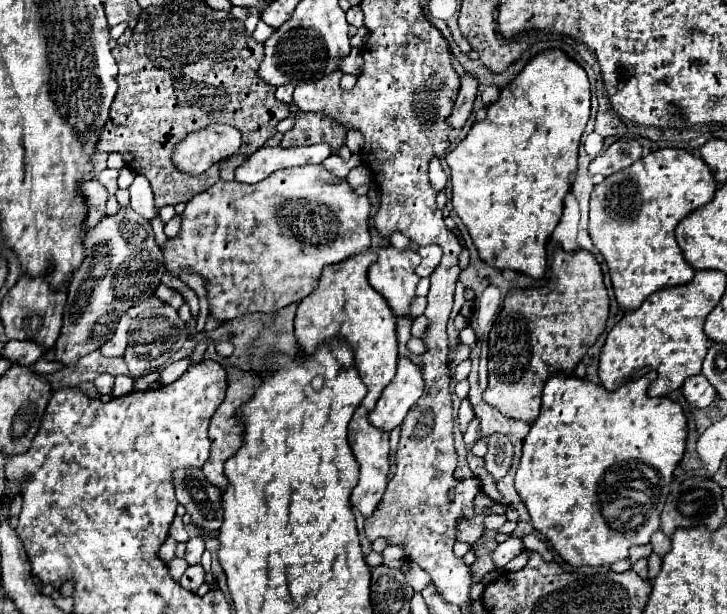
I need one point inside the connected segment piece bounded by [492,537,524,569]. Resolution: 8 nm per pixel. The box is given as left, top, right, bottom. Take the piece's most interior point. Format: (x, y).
(509, 549)

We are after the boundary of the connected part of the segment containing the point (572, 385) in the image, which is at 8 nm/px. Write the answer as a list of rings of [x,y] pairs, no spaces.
[[[650,371],[646,375],[642,375],[640,379],[632,379],[626,381],[622,387],[618,387],[616,391],[608,391],[602,385],[592,383],[590,379],[580,379],[576,375],[564,375],[564,373],[556,373],[552,375],[542,391],[542,409],[538,419],[530,425],[530,431],[524,439],[524,447],[522,447],[522,457],[520,457],[520,465],[516,471],[516,479],[514,479],[514,487],[520,495],[520,499],[524,501],[530,517],[532,517],[532,525],[534,529],[538,529],[550,543],[552,547],[560,553],[560,557],[574,565],[574,567],[582,567],[582,565],[610,565],[616,563],[620,559],[628,557],[628,547],[630,545],[646,545],[650,543],[650,535],[660,527],[660,513],[664,507],[664,501],[670,493],[670,487],[664,487],[672,481],[672,471],[678,465],[678,461],[684,455],[684,443],[686,443],[686,417],[682,413],[682,407],[668,399],[668,397],[648,397],[646,389],[648,385],[658,377],[656,371]]]

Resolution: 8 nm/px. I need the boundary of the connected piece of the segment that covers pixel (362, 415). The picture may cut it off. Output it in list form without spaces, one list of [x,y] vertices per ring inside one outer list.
[[[358,407],[350,425],[348,425],[348,443],[350,449],[360,465],[360,477],[358,477],[358,485],[352,489],[350,495],[350,503],[352,507],[356,507],[364,517],[370,517],[376,507],[382,501],[384,489],[386,489],[386,475],[388,475],[388,433],[376,429],[374,425],[370,425],[370,421],[366,419],[366,409]]]

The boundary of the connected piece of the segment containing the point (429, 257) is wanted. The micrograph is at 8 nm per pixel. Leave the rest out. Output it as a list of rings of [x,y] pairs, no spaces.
[[[426,245],[418,249],[418,255],[422,257],[422,263],[416,267],[416,273],[420,277],[428,277],[440,263],[442,259],[442,249],[438,245]]]

